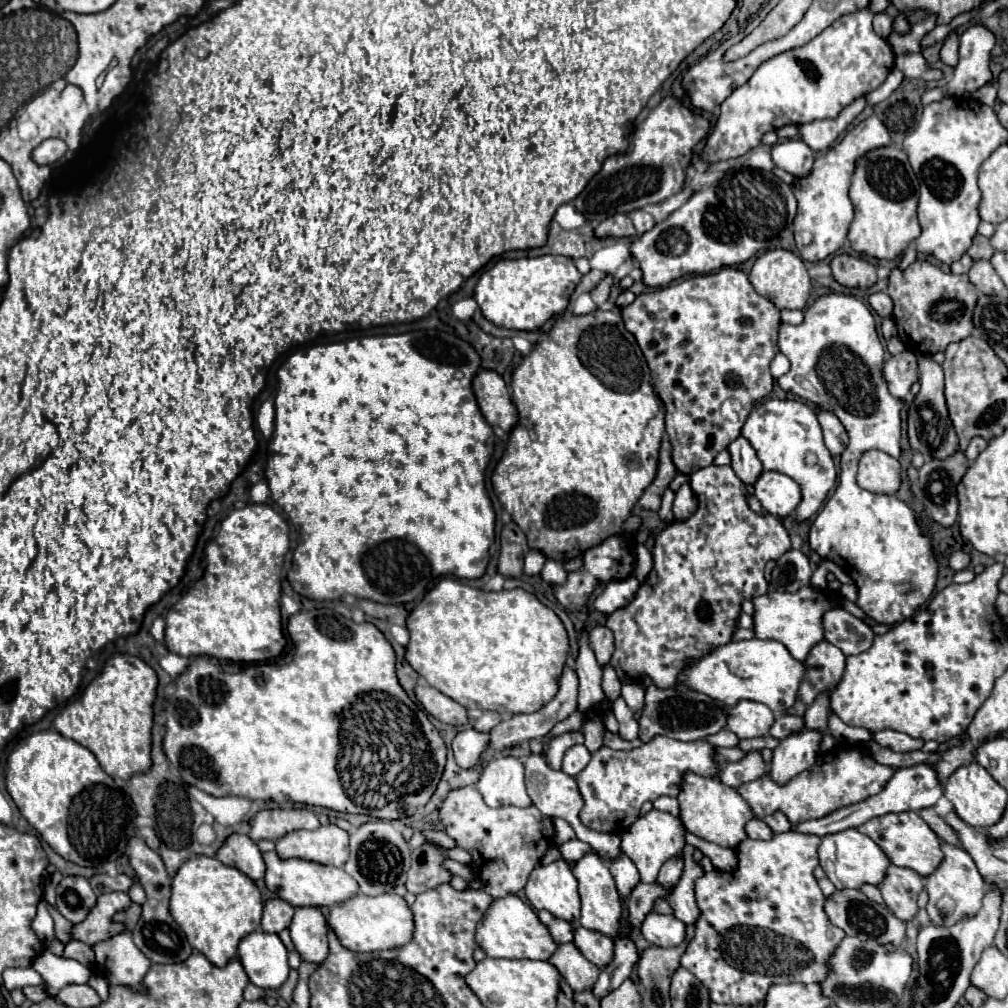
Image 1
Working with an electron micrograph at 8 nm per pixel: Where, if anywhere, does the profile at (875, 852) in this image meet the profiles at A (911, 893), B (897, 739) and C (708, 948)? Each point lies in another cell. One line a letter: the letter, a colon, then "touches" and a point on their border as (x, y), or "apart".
A: touches (885, 874)
B: apart
C: touches (817, 851)

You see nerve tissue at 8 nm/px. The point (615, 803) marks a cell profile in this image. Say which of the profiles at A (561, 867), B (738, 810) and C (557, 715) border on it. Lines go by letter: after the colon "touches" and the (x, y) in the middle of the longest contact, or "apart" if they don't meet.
A: apart
B: touches (695, 774)
C: apart

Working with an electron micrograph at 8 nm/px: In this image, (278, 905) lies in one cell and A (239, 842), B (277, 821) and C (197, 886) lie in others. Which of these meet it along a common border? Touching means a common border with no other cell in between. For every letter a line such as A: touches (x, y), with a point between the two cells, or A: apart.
A: apart
B: apart
C: touches (262, 913)

